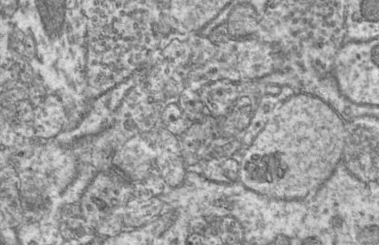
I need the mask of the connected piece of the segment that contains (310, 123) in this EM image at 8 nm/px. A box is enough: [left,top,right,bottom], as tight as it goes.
[238,92,345,199]

